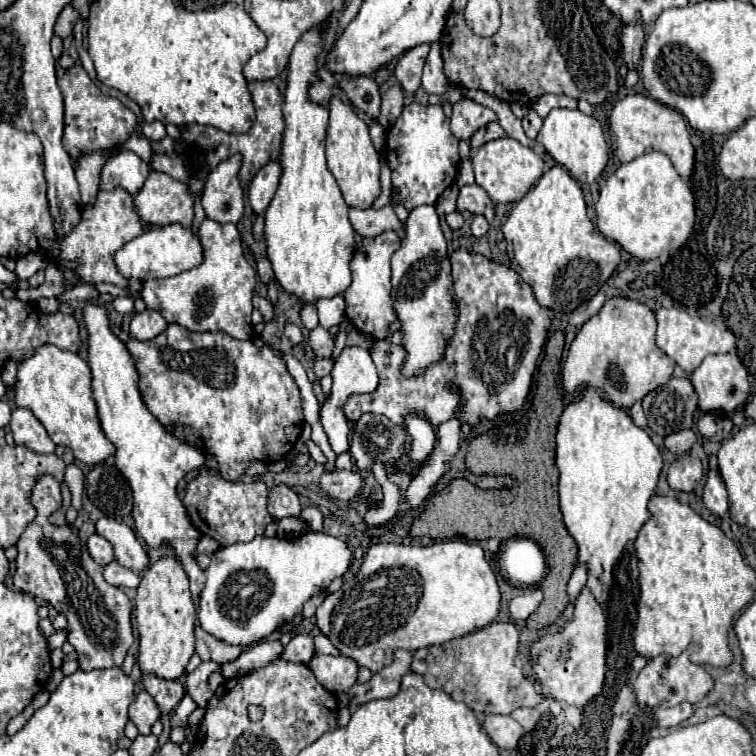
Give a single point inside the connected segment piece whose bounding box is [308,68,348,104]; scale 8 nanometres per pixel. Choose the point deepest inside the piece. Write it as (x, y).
(322, 90)

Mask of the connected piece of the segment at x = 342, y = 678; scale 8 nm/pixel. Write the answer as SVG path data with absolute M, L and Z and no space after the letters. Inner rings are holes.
M314 656L310 660L310 670L318 682L332 694L348 692L356 684L358 664L346 656Z

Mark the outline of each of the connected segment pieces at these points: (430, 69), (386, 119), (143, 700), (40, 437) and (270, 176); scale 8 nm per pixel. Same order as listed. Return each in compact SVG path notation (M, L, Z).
M438 42L432 44L430 54L426 58L421 86L429 95L442 95L450 86L444 72L442 72L442 58L440 58L440 44Z
M394 84L394 86L390 86L390 88L386 90L386 94L382 96L380 124L382 124L384 128L390 128L390 126L398 120L402 108L404 108L404 94L402 94L402 88L400 88L398 84Z
M142 692L134 698L134 702L130 704L130 720L136 724L138 732L148 736L152 724L160 718L160 710L156 708L156 702L152 700L152 696L148 692Z
M16 408L12 412L10 430L14 434L16 444L24 444L24 446L32 448L34 452L52 454L54 448L56 448L56 444L50 440L48 432L38 422L38 418L30 410L26 410L26 408Z
M270 160L266 166L262 166L262 170L258 170L258 174L254 176L248 188L248 196L250 196L250 204L254 212L262 214L266 210L266 206L270 204L270 200L274 198L278 190L280 176L282 176L280 160Z

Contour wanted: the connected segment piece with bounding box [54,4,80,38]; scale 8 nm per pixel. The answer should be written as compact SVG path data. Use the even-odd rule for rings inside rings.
M68 4L62 12L60 12L60 16L58 16L58 22L56 22L56 26L54 26L54 32L60 36L60 38L66 38L66 36L70 36L72 34L72 28L74 28L74 24L76 24L76 20L78 20L78 10L72 6L72 4Z

